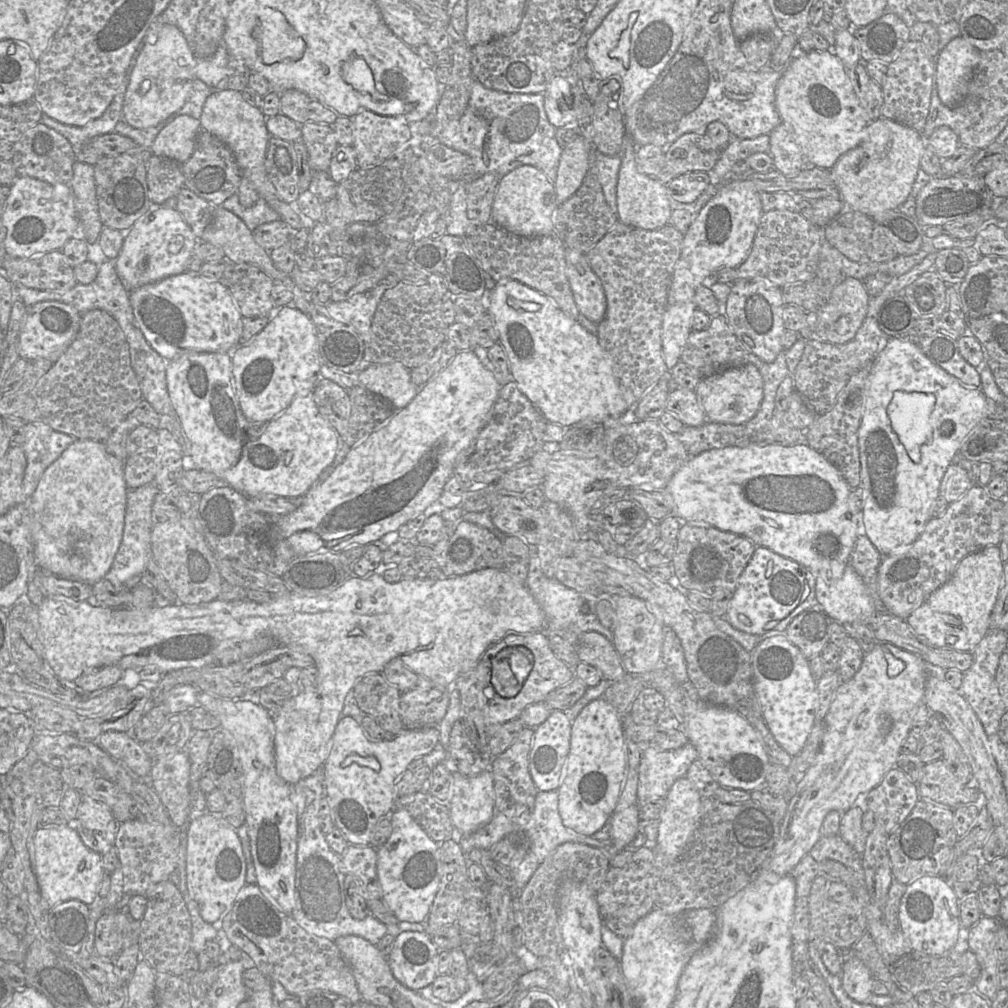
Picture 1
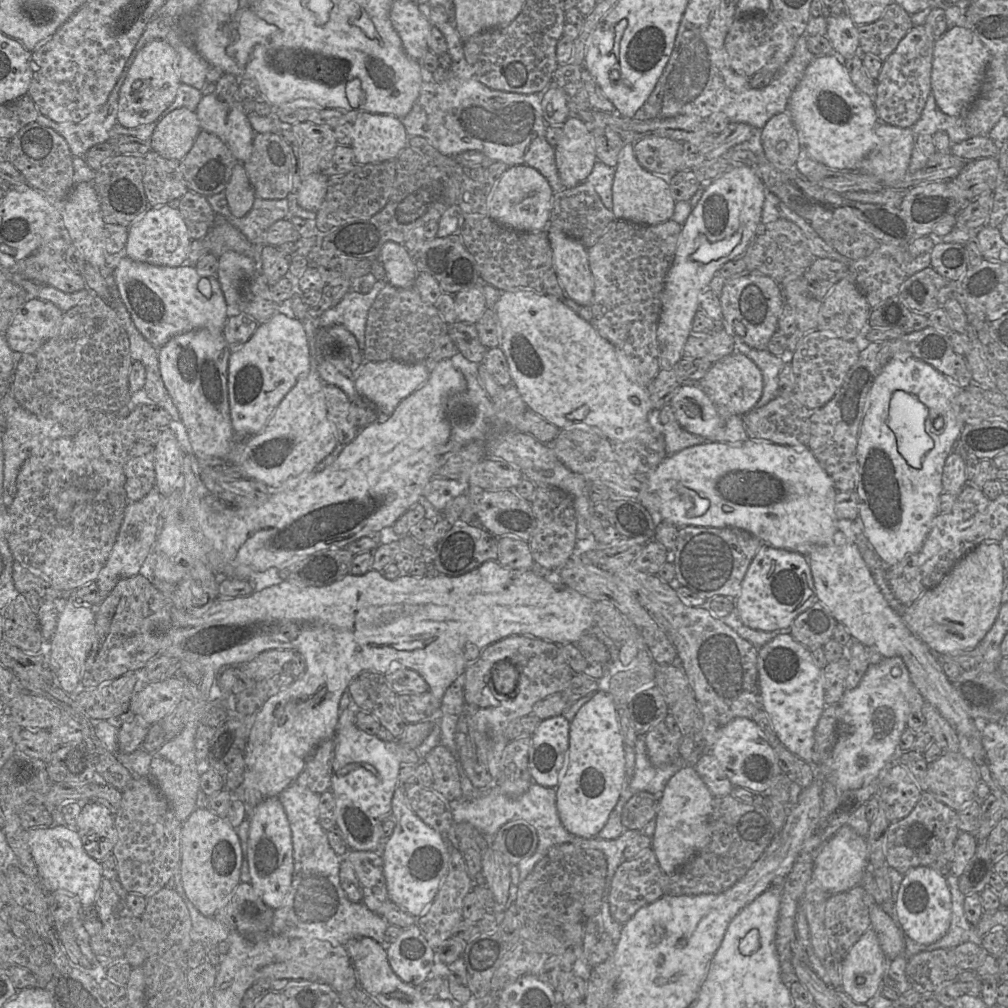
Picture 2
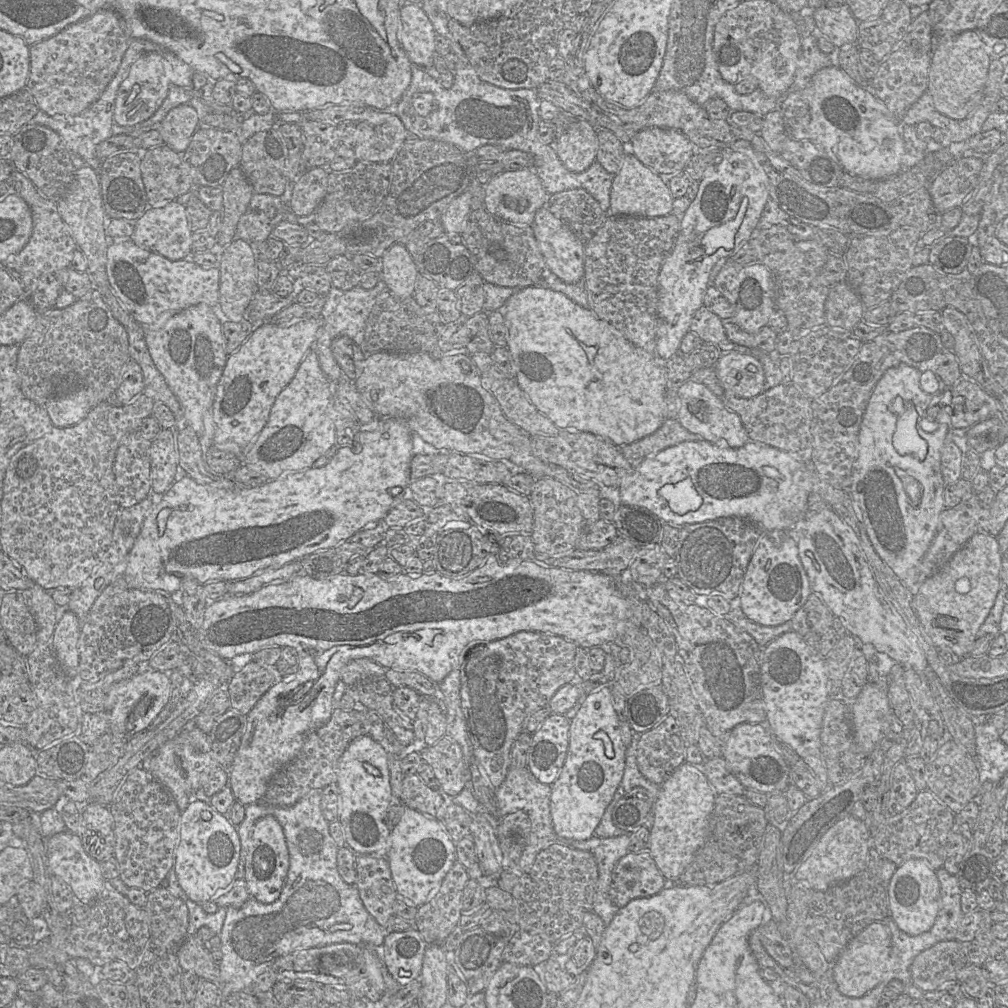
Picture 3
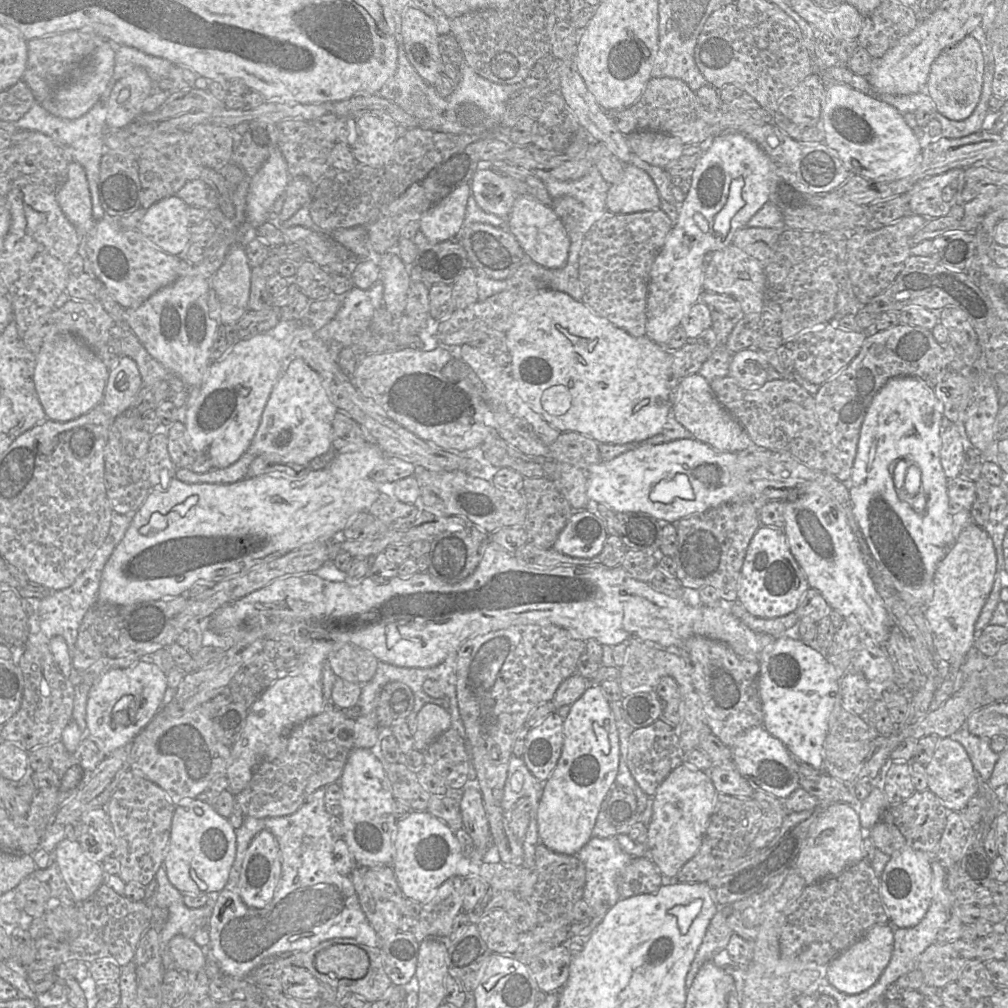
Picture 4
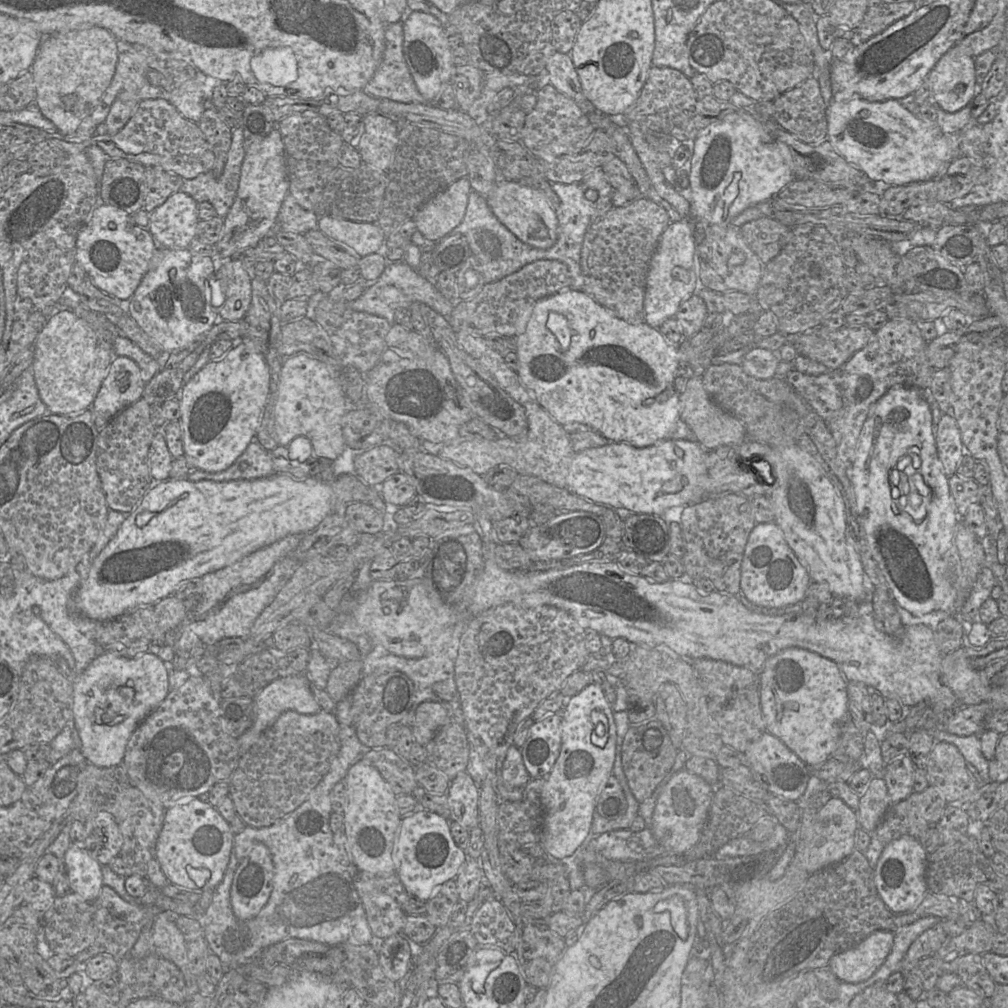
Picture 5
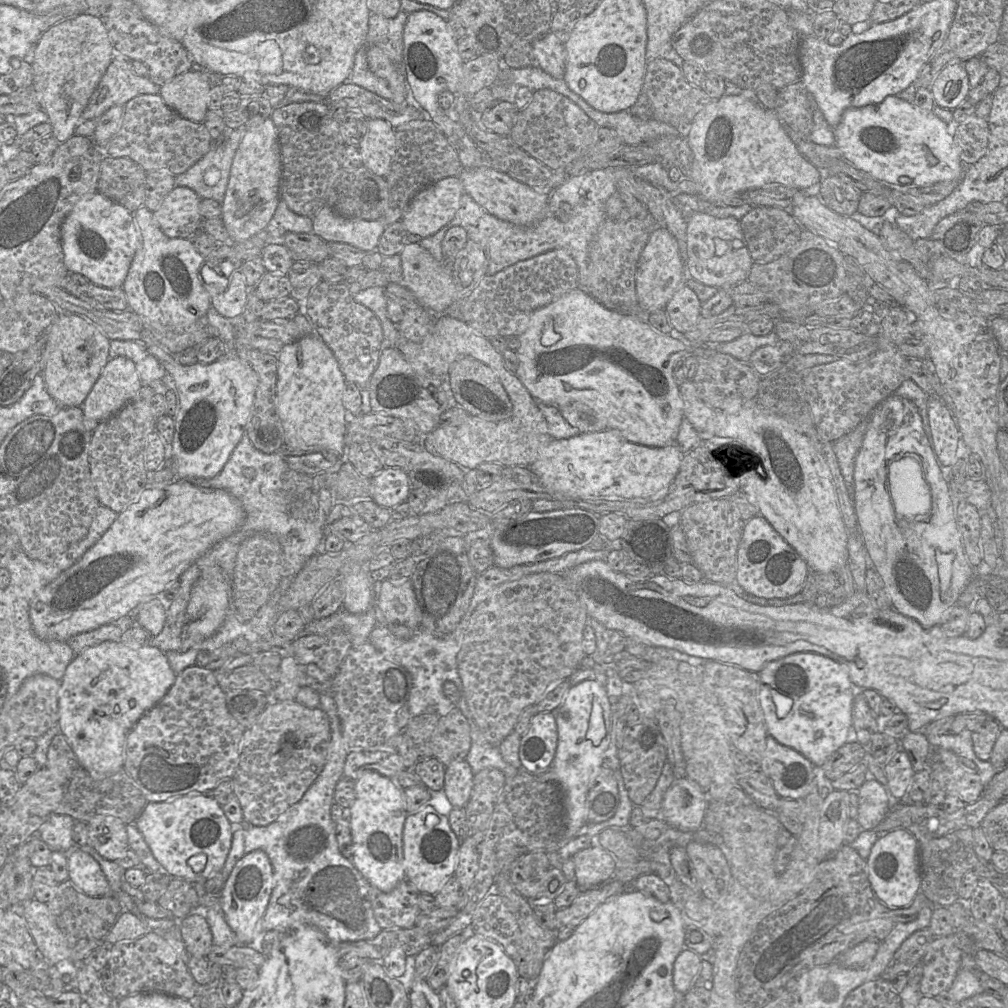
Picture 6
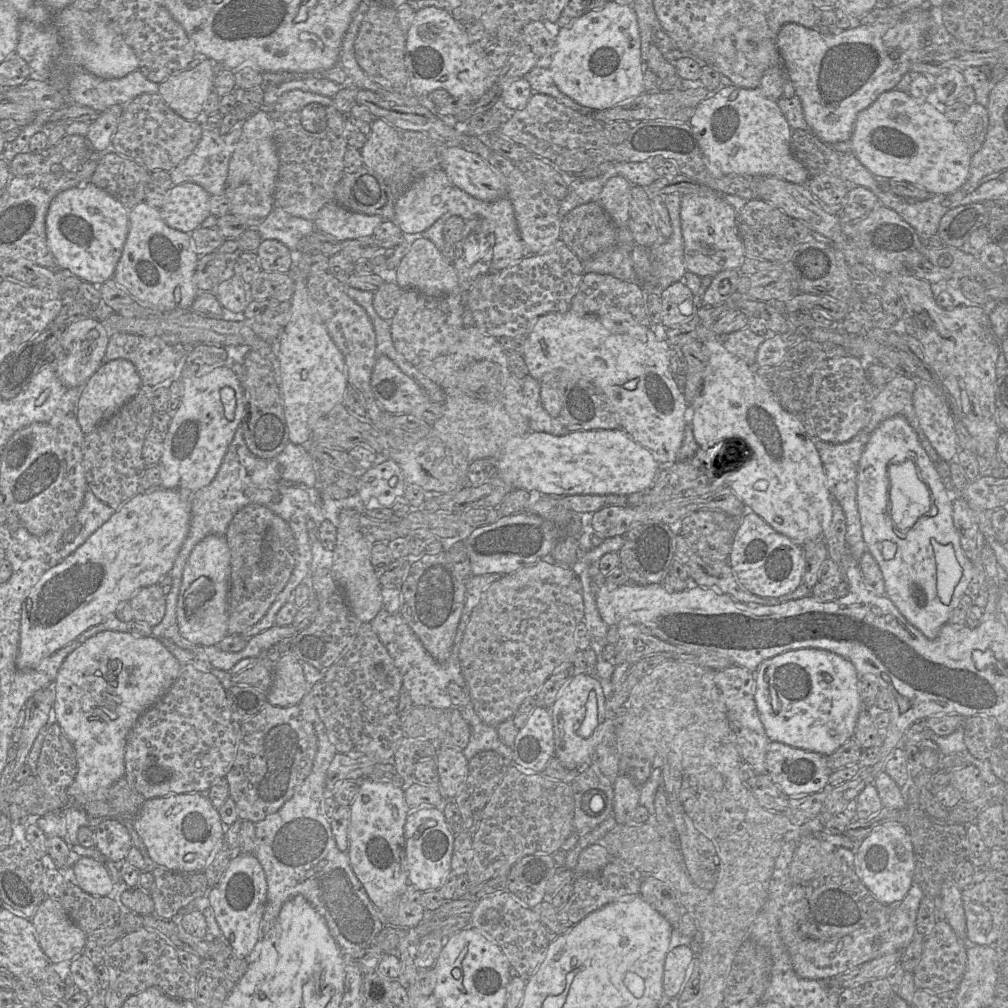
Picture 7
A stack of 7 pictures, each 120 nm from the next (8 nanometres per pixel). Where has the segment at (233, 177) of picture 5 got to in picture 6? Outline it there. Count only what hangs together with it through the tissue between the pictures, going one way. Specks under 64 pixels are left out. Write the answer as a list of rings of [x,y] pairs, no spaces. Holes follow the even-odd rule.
[[[244,124],[233,129],[228,140],[218,146],[211,148],[199,161],[187,171],[175,176],[175,185],[188,187],[195,191],[201,199],[213,199],[222,205],[230,176],[231,166],[236,150],[245,132]]]

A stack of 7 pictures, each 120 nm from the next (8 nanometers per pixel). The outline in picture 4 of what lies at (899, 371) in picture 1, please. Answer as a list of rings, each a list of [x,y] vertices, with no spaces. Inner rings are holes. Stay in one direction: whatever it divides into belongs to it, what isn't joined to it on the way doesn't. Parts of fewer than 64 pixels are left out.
[[[912,376],[894,377],[878,391],[870,403],[864,421],[861,426],[860,436],[857,446],[857,453],[852,467],[851,477],[848,482],[849,494],[852,503],[853,514],[862,530],[864,538],[868,544],[872,556],[876,560],[883,575],[894,585],[900,592],[911,595],[922,606],[926,606],[933,597],[934,591],[934,575],[936,569],[946,555],[951,544],[952,531],[952,515],[953,511],[950,507],[948,498],[948,478],[945,476],[941,462],[941,420],[944,417],[944,408],[942,402],[937,398],[935,389],[920,378]],[[919,492],[926,496],[926,506],[923,512],[916,512],[912,508],[912,498]]]

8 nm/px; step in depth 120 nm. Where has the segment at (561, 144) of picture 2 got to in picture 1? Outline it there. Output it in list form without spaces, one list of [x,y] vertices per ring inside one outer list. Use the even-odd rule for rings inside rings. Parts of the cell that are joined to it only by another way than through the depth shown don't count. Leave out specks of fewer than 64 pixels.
[[[578,134],[562,149],[554,183],[558,205],[568,200],[580,188],[589,167],[588,143],[581,134]]]

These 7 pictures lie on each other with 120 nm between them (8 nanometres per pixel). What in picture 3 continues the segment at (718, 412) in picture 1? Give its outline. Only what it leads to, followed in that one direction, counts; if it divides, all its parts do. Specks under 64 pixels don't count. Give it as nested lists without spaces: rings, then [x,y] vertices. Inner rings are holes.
[[[736,351],[723,352],[714,368],[727,394],[753,398],[764,391],[764,368],[752,355]]]

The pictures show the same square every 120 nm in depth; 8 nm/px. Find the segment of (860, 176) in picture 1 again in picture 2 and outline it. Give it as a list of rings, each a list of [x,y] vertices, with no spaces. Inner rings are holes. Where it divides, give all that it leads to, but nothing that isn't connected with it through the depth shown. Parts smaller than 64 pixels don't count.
[[[879,121],[875,127],[877,144],[862,161],[860,171],[876,176],[885,187],[892,187],[908,172],[916,135],[911,128],[901,128]]]

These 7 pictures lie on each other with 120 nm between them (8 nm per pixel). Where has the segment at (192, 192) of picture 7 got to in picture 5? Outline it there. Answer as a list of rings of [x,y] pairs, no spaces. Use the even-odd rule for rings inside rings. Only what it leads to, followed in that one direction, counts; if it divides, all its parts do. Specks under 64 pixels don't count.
[[[178,191],[150,213],[148,230],[157,247],[182,250],[188,249],[196,236],[198,222],[198,203]]]

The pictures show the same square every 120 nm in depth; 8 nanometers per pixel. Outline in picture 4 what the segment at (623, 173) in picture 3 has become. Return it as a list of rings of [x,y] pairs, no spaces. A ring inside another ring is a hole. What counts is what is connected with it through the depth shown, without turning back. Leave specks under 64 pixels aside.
[[[628,163],[622,179],[611,185],[607,194],[608,212],[631,214],[660,208],[661,198],[657,187],[647,172]]]

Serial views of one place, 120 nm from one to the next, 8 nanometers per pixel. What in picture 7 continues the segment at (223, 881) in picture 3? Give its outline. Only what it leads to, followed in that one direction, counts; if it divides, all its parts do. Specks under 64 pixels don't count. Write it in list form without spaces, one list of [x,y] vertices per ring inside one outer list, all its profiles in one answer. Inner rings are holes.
[[[199,793],[147,799],[133,825],[152,860],[159,866],[180,872],[203,872],[224,841],[226,830],[219,809]]]

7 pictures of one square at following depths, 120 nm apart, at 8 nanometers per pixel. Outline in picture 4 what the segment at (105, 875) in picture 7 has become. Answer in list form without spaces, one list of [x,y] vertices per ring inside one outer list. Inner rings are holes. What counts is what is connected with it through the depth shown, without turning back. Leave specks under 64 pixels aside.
[[[62,840],[54,852],[54,862],[77,904],[91,898],[103,884],[101,863],[89,859],[78,841]]]

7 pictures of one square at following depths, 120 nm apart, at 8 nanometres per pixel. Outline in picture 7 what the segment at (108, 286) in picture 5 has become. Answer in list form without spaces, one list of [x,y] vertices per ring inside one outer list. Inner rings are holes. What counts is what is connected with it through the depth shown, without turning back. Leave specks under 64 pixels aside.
[[[91,182],[58,193],[45,220],[47,243],[57,266],[93,285],[113,278],[128,235],[128,212],[118,200]]]

